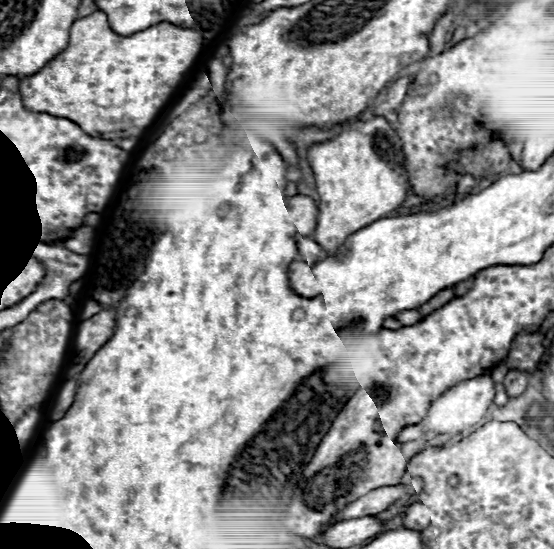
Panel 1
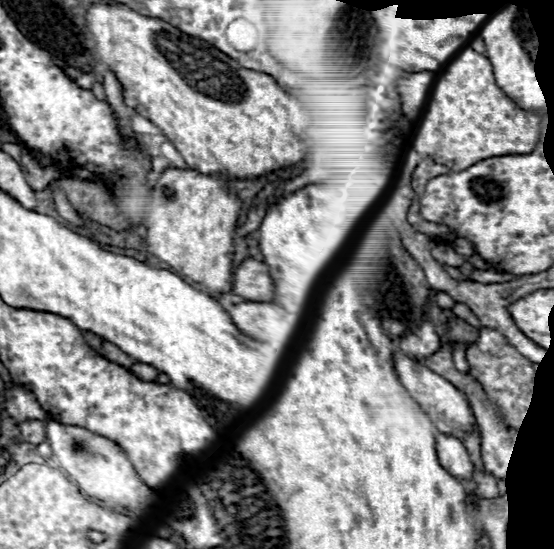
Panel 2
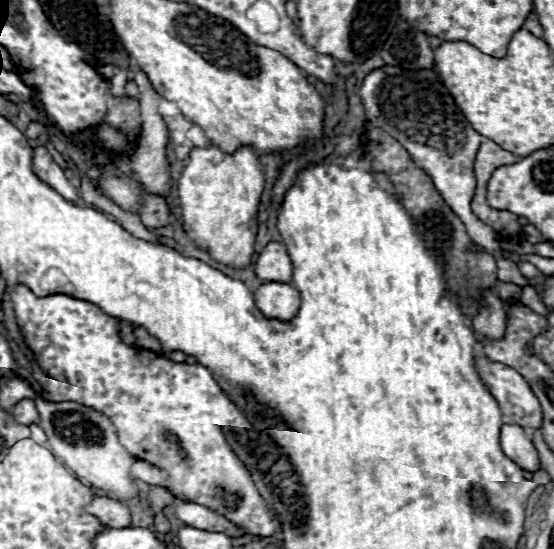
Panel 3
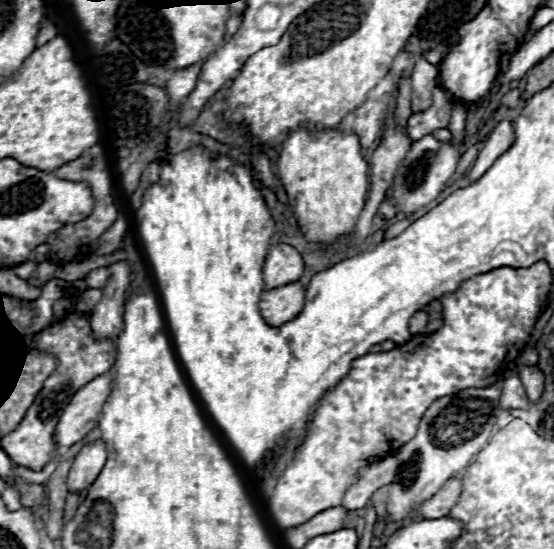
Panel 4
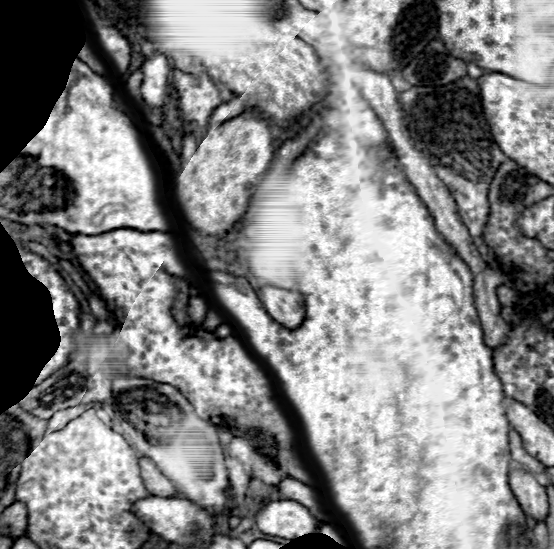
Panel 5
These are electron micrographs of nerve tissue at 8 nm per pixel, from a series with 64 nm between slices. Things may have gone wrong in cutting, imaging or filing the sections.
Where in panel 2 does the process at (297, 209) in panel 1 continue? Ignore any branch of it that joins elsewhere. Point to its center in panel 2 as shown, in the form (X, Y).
(251, 279)

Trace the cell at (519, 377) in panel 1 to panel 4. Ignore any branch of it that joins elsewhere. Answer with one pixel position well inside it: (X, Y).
(514, 397)

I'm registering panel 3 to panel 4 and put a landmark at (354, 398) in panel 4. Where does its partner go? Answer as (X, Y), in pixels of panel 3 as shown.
(217, 405)

